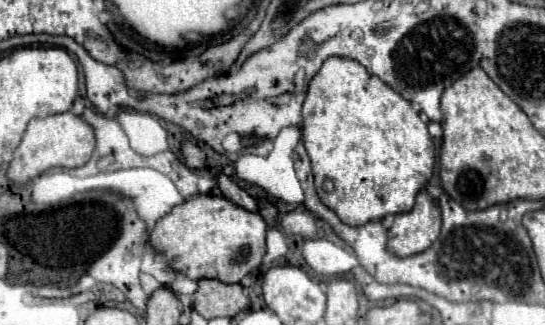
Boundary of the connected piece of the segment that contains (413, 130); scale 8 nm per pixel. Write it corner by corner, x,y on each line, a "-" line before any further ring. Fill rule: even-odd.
339,57
327,59
309,83
303,103
303,145
311,159
319,199
351,227
383,219
389,213
397,215
411,211
417,193
431,179
435,165
435,145
427,133
427,123
411,103
381,79
369,75
361,63
-
325,179
333,181
333,191
323,189

